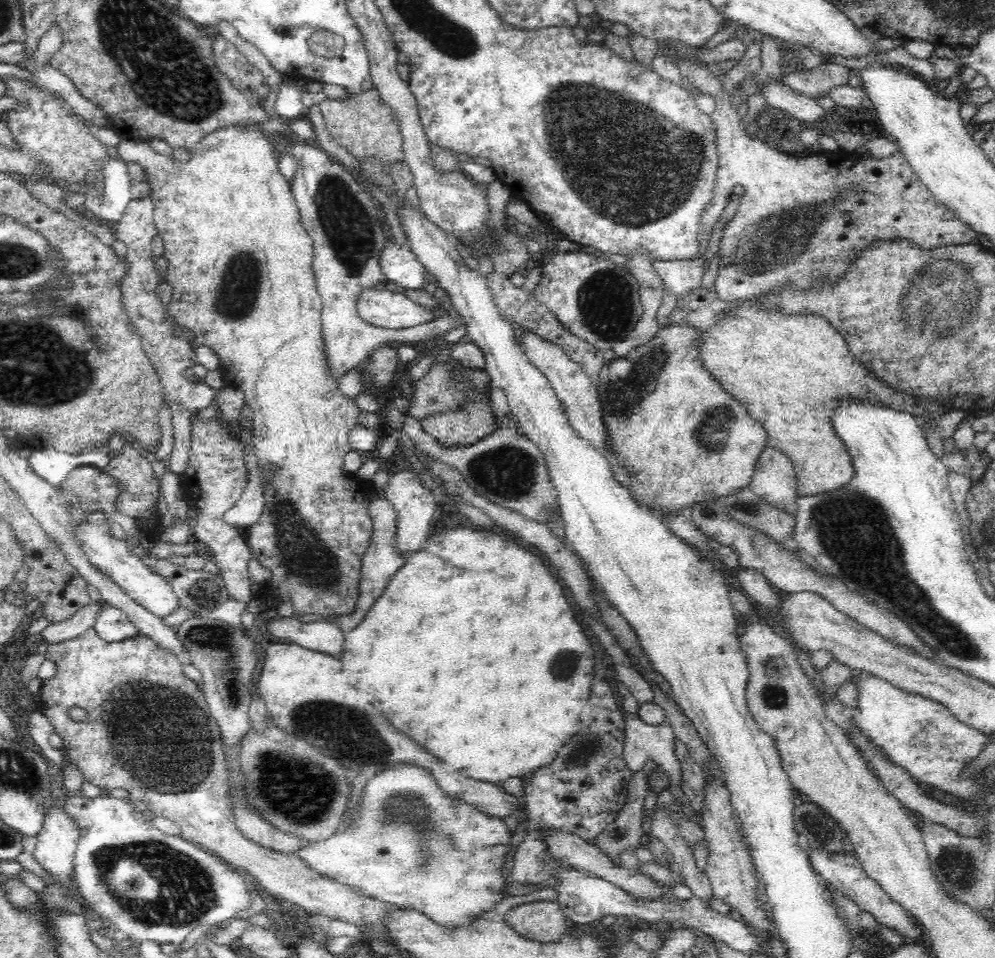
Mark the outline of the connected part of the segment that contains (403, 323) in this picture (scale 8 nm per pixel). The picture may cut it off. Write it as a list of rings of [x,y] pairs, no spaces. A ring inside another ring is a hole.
[[[375,286],[362,288],[354,300],[354,311],[359,320],[381,330],[408,329],[435,320],[420,305],[404,293],[395,294],[389,289],[376,289]]]

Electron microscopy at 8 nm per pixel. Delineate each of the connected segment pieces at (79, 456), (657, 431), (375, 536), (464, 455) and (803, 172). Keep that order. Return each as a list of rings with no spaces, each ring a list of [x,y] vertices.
[[[54,448],[33,451],[29,457],[30,465],[38,476],[55,487],[76,468],[92,466],[104,470],[111,459],[112,455],[95,452],[93,449],[72,454]]]
[[[672,325],[670,328],[663,327],[658,336],[650,342],[643,344],[639,348],[634,348],[626,357],[618,357],[609,362],[601,379],[598,382],[598,394],[600,403],[600,421],[604,427],[604,444],[602,444],[603,460],[606,462],[610,477],[628,491],[632,501],[646,509],[650,515],[656,519],[662,519],[664,522],[671,522],[674,517],[682,517],[684,510],[693,509],[694,505],[707,505],[718,500],[723,502],[730,495],[740,492],[744,487],[748,487],[758,464],[760,454],[767,447],[766,429],[758,421],[752,419],[746,413],[746,409],[734,401],[732,396],[726,395],[722,388],[718,387],[715,380],[710,377],[706,369],[702,367],[697,358],[695,350],[695,331],[687,328],[686,325]]]
[[[372,481],[363,483],[363,490],[362,500],[364,500],[364,505],[366,505],[366,513],[368,513],[368,517],[372,521],[372,532],[370,532],[368,548],[361,560],[356,612],[353,615],[342,615],[329,620],[334,622],[341,631],[354,628],[364,618],[364,614],[369,612],[376,598],[384,592],[389,580],[406,564],[406,557],[408,556],[398,548],[395,541],[398,532],[398,513],[394,510],[392,503],[386,498],[385,491],[374,487]]]
[[[492,387],[490,402],[491,406],[496,409],[501,429],[468,448],[452,449],[446,454],[440,447],[436,447],[434,439],[424,430],[421,419],[411,412],[406,414],[401,430],[404,436],[414,440],[424,452],[429,452],[432,457],[454,465],[478,494],[482,494],[500,506],[507,506],[542,523],[544,520],[544,517],[540,515],[542,506],[550,502],[557,502],[553,484],[549,479],[547,463],[538,447],[528,437],[514,433],[508,427],[516,424],[517,418],[511,413],[506,392],[502,388]]]
[[[682,63],[679,71],[688,85],[693,85],[700,92],[717,96],[717,107],[710,117],[718,123],[715,138],[717,166],[714,168],[714,186],[702,206],[696,224],[696,254],[690,258],[659,260],[654,263],[656,272],[665,284],[665,290],[671,289],[678,296],[701,285],[712,230],[727,206],[727,199],[733,194],[732,189],[738,184],[743,186],[745,194],[741,196],[741,203],[733,219],[724,228],[719,243],[719,267],[714,286],[720,300],[746,300],[780,291],[790,291],[804,297],[819,295],[824,290],[834,292],[850,265],[878,243],[908,241],[912,247],[925,252],[938,247],[976,243],[977,232],[926,188],[902,151],[894,151],[883,159],[852,159],[848,152],[839,150],[797,159],[788,157],[776,147],[762,144],[747,134],[737,113],[728,107],[729,95],[720,91],[719,79],[705,67]]]

